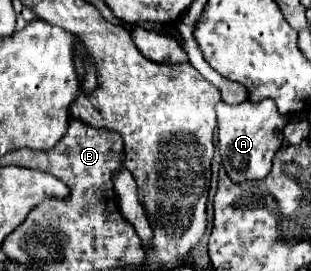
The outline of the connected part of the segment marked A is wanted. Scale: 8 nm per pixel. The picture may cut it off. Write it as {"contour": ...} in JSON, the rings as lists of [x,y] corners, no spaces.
{"contour":[[[262,100],[260,104],[242,102],[238,106],[230,106],[224,102],[216,104],[218,114],[218,140],[220,140],[220,154],[222,166],[228,178],[234,184],[244,180],[262,180],[272,170],[272,158],[276,150],[282,146],[284,140],[284,126],[292,122],[290,116],[280,116],[276,112],[276,104],[272,100]]]}

